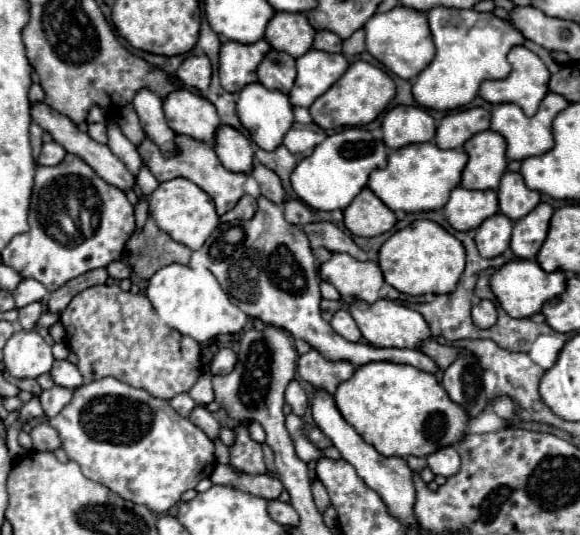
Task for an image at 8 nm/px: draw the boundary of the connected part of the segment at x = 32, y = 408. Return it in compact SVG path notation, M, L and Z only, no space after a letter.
M33 397L29 403L25 403L23 407L21 407L21 411L19 411L19 423L21 425L25 425L29 419L33 419L33 417L43 417L45 413L43 413L43 409L41 409L41 403L37 401L37 397Z

